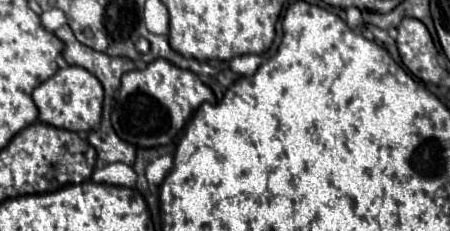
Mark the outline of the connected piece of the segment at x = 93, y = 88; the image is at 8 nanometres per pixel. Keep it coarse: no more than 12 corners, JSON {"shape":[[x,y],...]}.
{"shape":[[78,66],[58,70],[32,100],[40,122],[97,130],[104,90]]}

